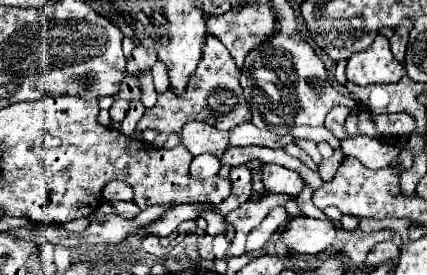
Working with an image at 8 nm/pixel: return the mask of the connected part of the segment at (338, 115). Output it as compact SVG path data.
M336 106L336 108L326 116L326 124L324 124L324 126L326 126L338 140L350 138L350 134L348 134L346 128L344 128L344 122L346 122L348 112L350 112L350 110L346 110L346 108L342 108L342 106Z

